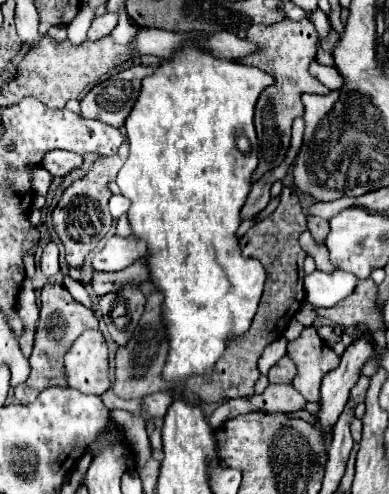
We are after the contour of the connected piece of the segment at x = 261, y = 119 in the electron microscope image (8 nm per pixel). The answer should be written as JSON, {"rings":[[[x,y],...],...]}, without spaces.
{"rings":[[[302,18],[300,22],[282,20],[280,24],[270,24],[270,26],[254,24],[252,28],[248,28],[246,38],[248,38],[248,42],[256,44],[256,50],[244,58],[238,58],[236,62],[256,66],[256,68],[268,72],[270,76],[274,76],[274,84],[268,86],[260,94],[258,104],[256,104],[256,116],[254,116],[254,124],[256,124],[256,132],[258,132],[260,164],[252,178],[258,180],[264,172],[274,170],[284,160],[286,150],[290,146],[292,122],[296,116],[304,116],[304,106],[300,102],[300,96],[304,92],[328,94],[330,90],[310,74],[310,64],[316,60],[316,52],[318,52],[318,44],[320,44],[318,32],[310,18]]]}

